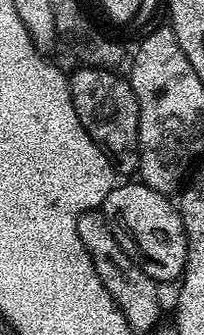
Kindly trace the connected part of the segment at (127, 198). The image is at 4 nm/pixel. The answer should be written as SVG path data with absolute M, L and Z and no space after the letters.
M143 182L136 184L117 183L116 187L106 194L102 211L114 238L118 238L118 246L150 274L157 282L164 280L179 281L184 275L184 267L188 261L188 235L180 217L180 209L172 204L167 195L158 190L150 190Z

